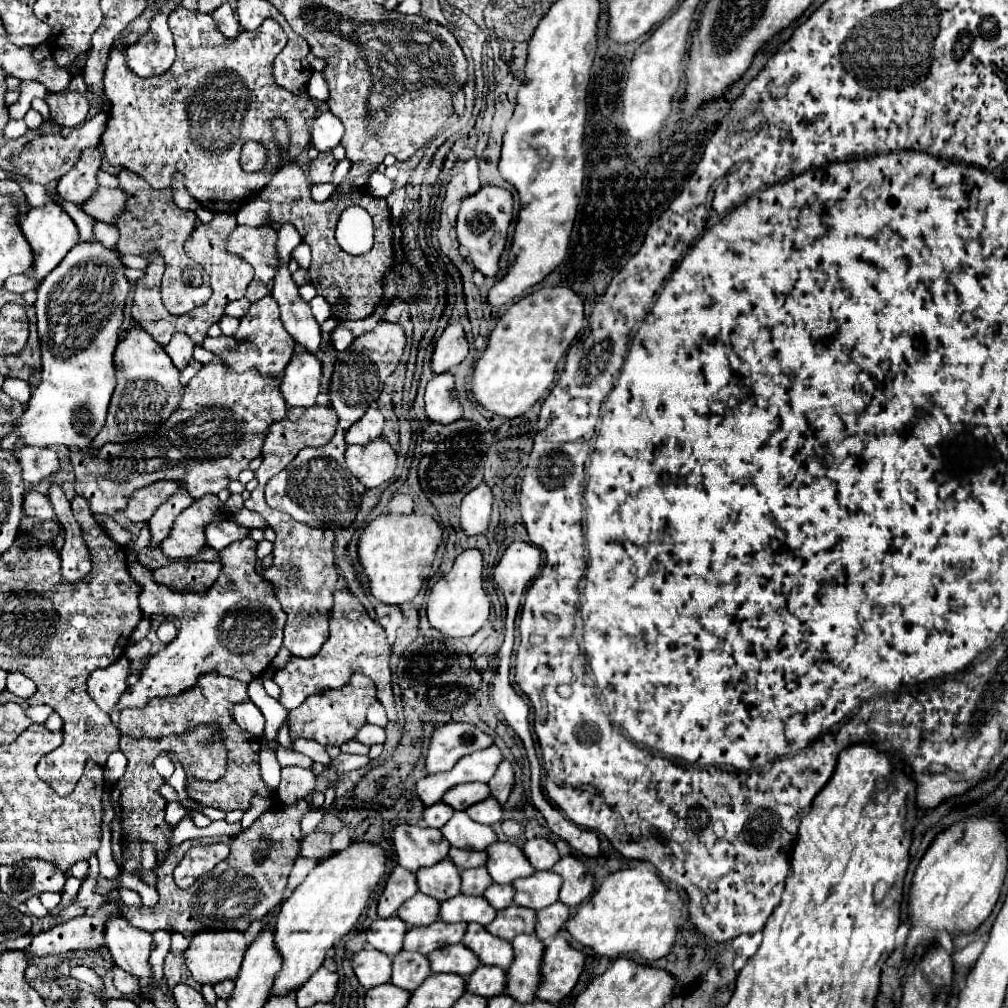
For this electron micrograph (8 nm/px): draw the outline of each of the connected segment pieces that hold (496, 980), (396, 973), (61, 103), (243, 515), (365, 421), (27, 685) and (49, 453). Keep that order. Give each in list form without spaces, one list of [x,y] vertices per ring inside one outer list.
[[[479,965],[471,977],[467,977],[467,991],[481,997],[495,997],[505,993],[507,989],[507,973],[501,967]]]
[[[401,951],[399,955],[395,955],[393,975],[391,975],[393,985],[407,991],[415,991],[429,975],[431,975],[431,967],[425,955],[411,951]]]
[[[69,89],[61,91],[61,93],[47,91],[45,103],[49,105],[51,119],[61,127],[71,127],[71,129],[81,125],[87,117],[87,111],[89,111],[87,97],[83,93],[69,91]]]
[[[241,509],[241,511],[233,513],[229,519],[235,521],[235,523],[239,523],[239,525],[245,525],[245,527],[249,527],[249,529],[253,529],[253,527],[265,529],[265,519],[261,519],[261,515],[253,513],[253,511],[249,511],[249,509]]]
[[[371,407],[367,415],[363,415],[363,419],[359,419],[359,423],[355,423],[347,431],[345,441],[349,445],[367,445],[369,441],[381,437],[381,433],[383,433],[383,415],[377,407]]]
[[[9,673],[7,675],[7,689],[21,699],[31,699],[35,695],[35,683],[23,673]]]
[[[21,447],[15,453],[17,461],[23,467],[23,479],[27,483],[41,483],[43,479],[57,475],[59,469],[59,457],[49,447]]]

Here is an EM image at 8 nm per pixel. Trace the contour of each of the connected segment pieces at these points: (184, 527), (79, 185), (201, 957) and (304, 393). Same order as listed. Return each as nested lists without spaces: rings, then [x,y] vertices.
[[[203,495],[191,507],[187,507],[179,519],[175,519],[175,527],[171,535],[163,541],[161,549],[171,559],[191,559],[199,555],[205,547],[205,527],[211,521],[223,519],[223,505],[217,495]]]
[[[87,149],[75,163],[75,167],[57,181],[57,193],[63,195],[65,201],[75,205],[83,205],[99,187],[97,171],[101,165],[101,153],[97,149]]]
[[[211,931],[211,933],[203,933],[203,935],[197,935],[195,939],[191,939],[183,957],[185,957],[187,969],[191,971],[191,975],[197,983],[217,985],[225,979],[235,979],[235,975],[239,973],[245,949],[247,949],[247,943],[243,939],[243,933],[239,933],[239,931]]]
[[[293,355],[281,379],[281,393],[291,407],[313,407],[319,395],[321,363],[315,355]]]

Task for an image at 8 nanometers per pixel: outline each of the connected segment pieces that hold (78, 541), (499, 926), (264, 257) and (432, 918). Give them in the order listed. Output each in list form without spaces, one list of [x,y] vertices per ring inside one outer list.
[[[59,485],[49,487],[49,499],[55,507],[57,521],[61,523],[61,527],[65,531],[65,543],[59,551],[59,555],[61,555],[61,575],[69,583],[77,583],[91,573],[91,567],[93,567],[91,553],[89,553],[87,543],[83,539],[81,525],[75,521],[71,505],[69,505],[69,501],[67,501],[67,497],[65,497],[65,493]]]
[[[511,905],[507,909],[497,911],[497,917],[493,919],[491,925],[487,925],[487,931],[505,941],[513,941],[521,933],[527,933],[527,935],[535,933],[535,925],[537,925],[535,911],[531,911],[527,907]]]
[[[239,225],[227,239],[227,249],[251,263],[255,269],[255,277],[245,293],[251,303],[271,293],[271,283],[279,269],[276,241],[277,235],[269,235],[269,227],[247,225]]]
[[[421,891],[415,893],[415,897],[407,899],[399,907],[399,917],[407,925],[431,925],[439,919],[439,901],[431,899],[429,895],[423,895]]]

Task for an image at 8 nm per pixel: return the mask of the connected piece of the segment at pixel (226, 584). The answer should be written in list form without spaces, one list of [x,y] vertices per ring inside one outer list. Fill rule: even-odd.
[[[241,539],[221,551],[221,575],[213,587],[201,595],[183,595],[171,591],[165,585],[153,581],[153,573],[133,563],[129,565],[131,577],[141,585],[139,603],[145,615],[167,615],[179,621],[179,633],[165,649],[149,657],[139,681],[127,689],[119,701],[123,707],[143,707],[153,697],[177,695],[191,689],[201,673],[221,673],[243,683],[251,683],[271,667],[273,657],[283,643],[283,627],[287,615],[277,605],[277,587],[255,573],[255,551],[253,539]]]

